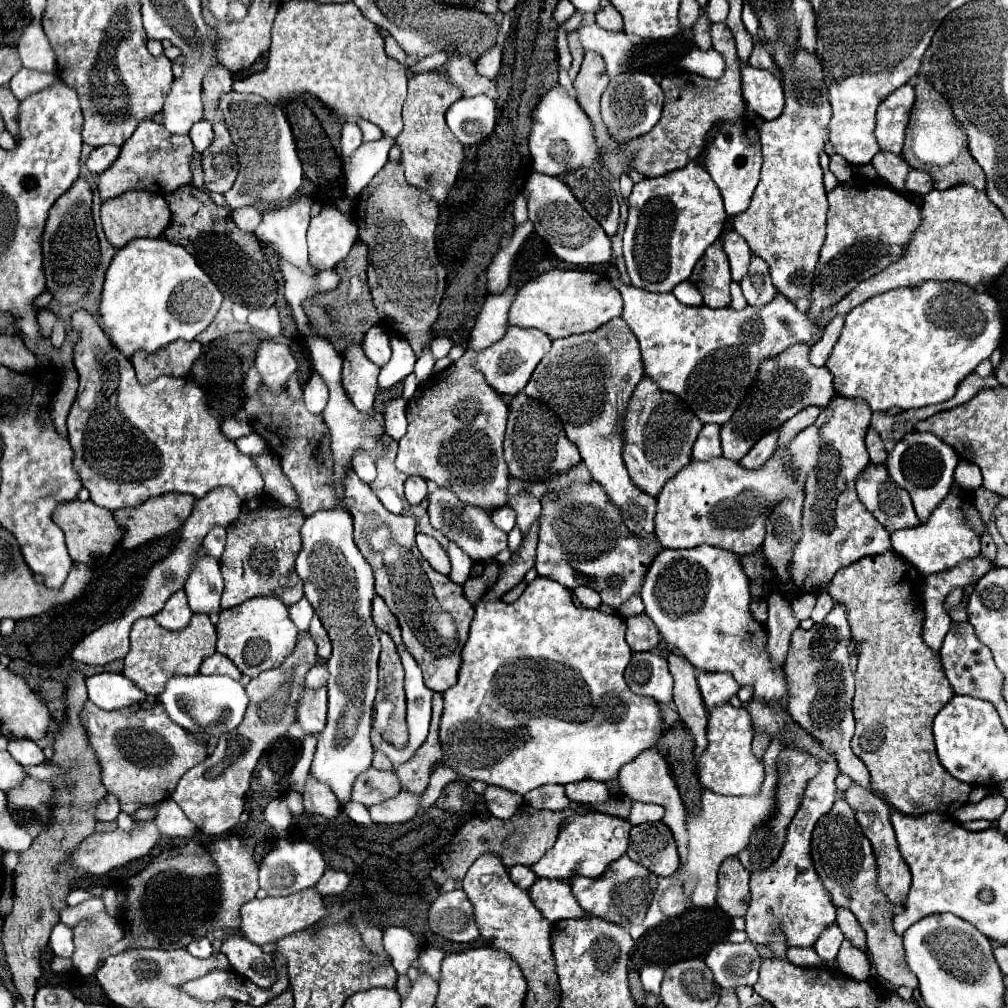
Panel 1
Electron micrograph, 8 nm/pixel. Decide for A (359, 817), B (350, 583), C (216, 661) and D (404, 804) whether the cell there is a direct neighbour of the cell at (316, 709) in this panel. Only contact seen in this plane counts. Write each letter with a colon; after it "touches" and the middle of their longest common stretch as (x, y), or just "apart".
A: apart
B: touches (327, 709)
C: apart
D: apart

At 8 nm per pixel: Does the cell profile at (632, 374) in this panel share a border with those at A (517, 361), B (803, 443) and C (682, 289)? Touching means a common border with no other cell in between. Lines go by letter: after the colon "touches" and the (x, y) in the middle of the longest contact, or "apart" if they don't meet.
A: touches (536, 365)
B: touches (654, 517)
C: apart

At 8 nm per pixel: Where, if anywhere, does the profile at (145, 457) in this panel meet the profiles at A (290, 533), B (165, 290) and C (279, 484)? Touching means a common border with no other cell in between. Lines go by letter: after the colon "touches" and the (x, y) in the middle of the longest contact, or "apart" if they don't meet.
A: touches (252, 497)
B: touches (109, 339)
C: touches (259, 473)

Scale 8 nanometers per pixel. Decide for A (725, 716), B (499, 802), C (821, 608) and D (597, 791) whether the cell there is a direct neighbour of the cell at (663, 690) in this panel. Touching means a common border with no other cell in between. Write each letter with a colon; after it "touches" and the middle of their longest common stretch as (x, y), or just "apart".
A: apart
B: apart
C: apart
D: apart

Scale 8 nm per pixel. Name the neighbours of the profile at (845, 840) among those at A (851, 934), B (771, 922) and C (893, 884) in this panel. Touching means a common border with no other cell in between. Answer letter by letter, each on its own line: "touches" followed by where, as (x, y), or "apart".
A: touches (859, 924)
B: touches (812, 859)
C: touches (871, 847)

